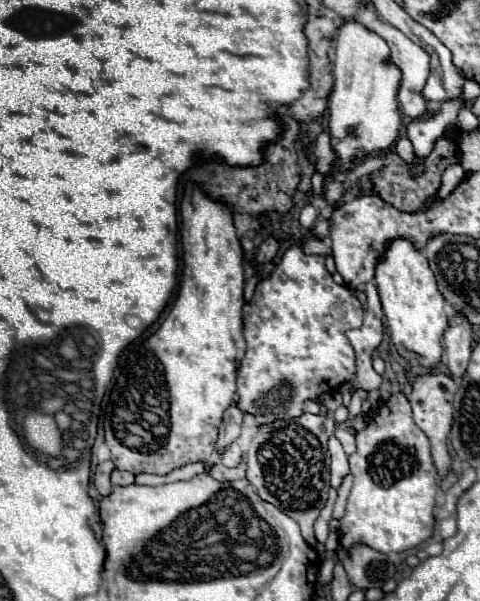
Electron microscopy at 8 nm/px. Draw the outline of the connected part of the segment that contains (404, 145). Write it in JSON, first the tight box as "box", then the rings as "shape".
{"box":[395,136,415,164],"shape":[[[403,136],[403,138],[399,138],[399,140],[395,142],[395,152],[397,152],[407,164],[411,164],[413,158],[415,158],[415,152],[413,152],[413,146],[411,146],[411,140],[409,140],[407,136]]]}

